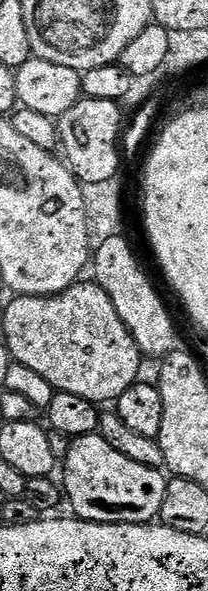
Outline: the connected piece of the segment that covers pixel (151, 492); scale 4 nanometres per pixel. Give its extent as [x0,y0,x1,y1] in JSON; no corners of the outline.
[61,433,168,523]

